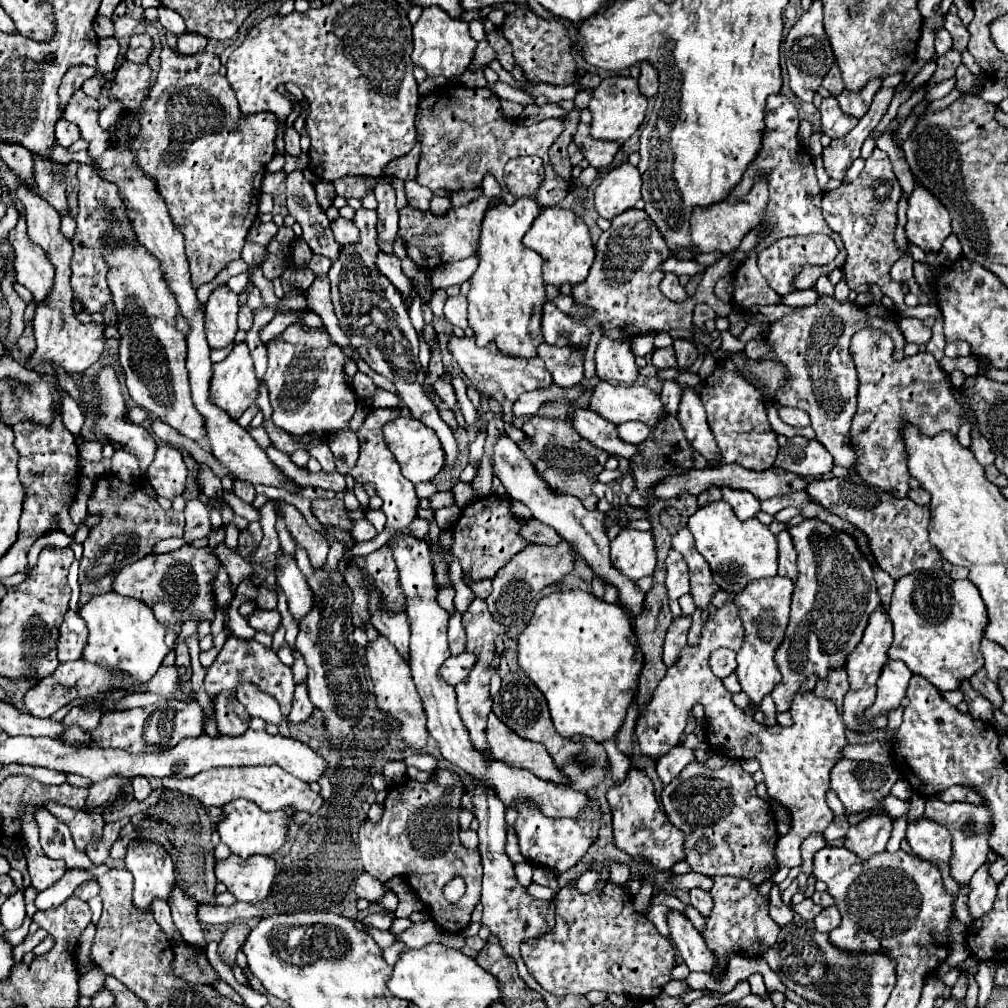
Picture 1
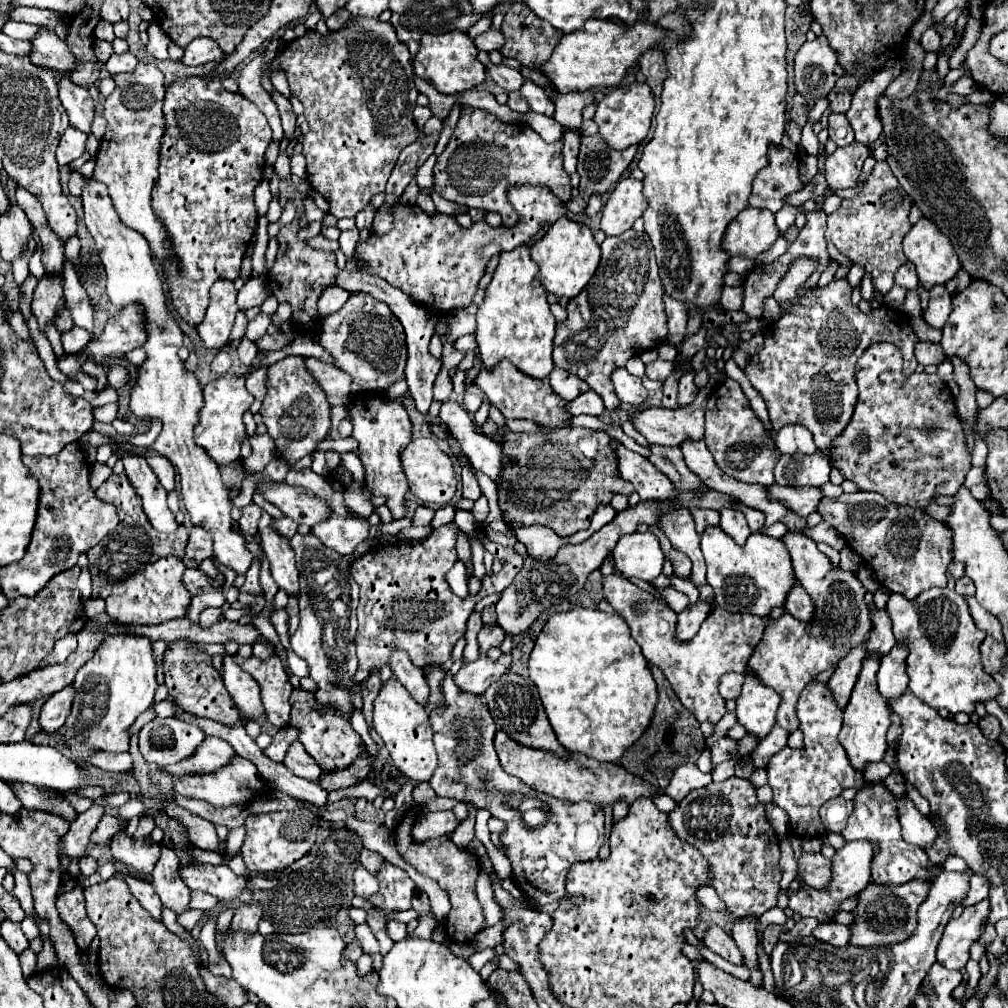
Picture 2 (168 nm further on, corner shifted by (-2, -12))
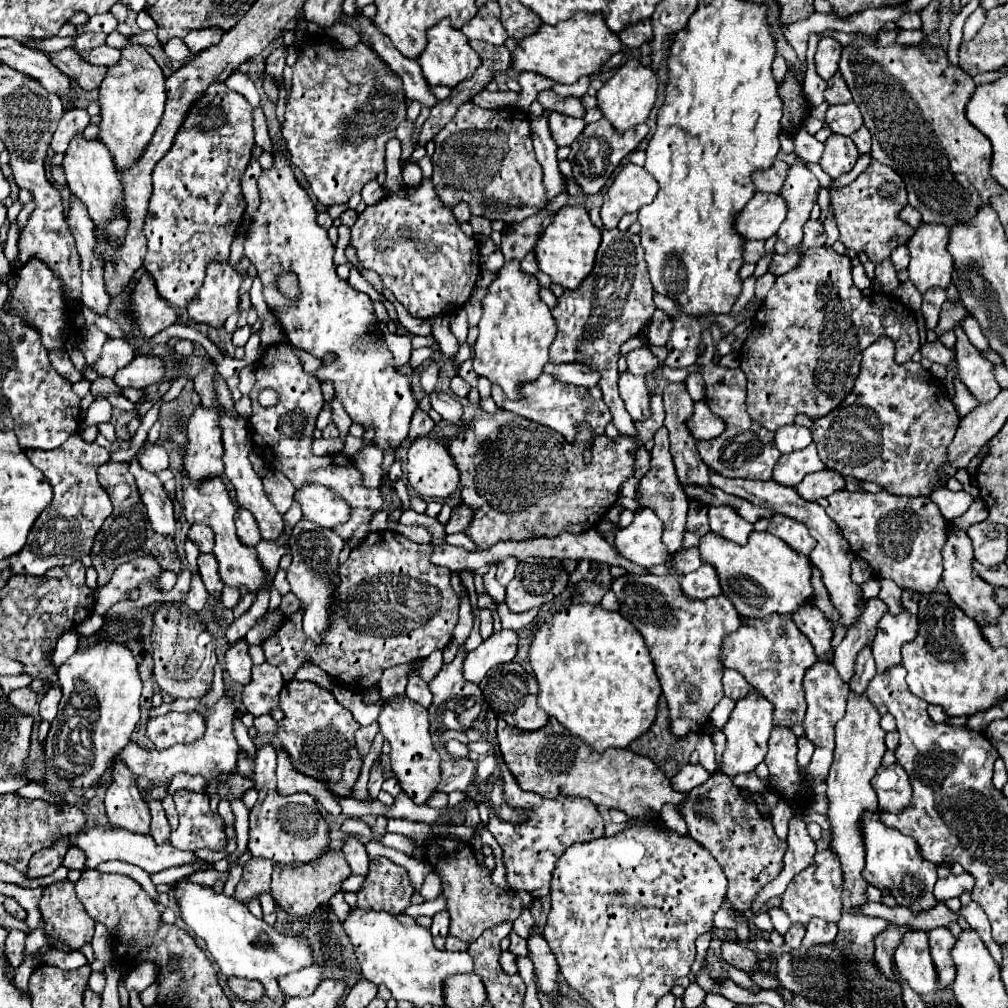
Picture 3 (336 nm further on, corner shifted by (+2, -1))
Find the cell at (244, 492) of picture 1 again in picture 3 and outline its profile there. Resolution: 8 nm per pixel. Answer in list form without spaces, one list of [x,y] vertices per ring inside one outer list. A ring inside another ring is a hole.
[[[240,509],[236,513],[236,535],[246,547],[256,547],[262,541],[258,523],[254,521],[252,513],[246,513],[246,509]]]

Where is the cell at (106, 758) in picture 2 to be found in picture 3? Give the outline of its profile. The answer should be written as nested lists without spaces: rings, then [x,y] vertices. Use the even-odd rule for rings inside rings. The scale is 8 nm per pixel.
[[[220,697],[218,703],[212,705],[212,707],[198,703],[196,711],[204,717],[204,723],[206,723],[206,731],[204,731],[202,739],[198,739],[194,743],[174,745],[174,747],[164,749],[164,751],[142,749],[136,743],[128,743],[122,749],[122,755],[118,755],[116,759],[126,761],[126,765],[130,767],[130,771],[134,775],[146,775],[156,785],[170,781],[178,773],[202,775],[202,777],[208,777],[208,779],[218,779],[218,775],[230,773],[234,763],[236,763],[236,757],[238,757],[238,743],[236,743],[234,733],[232,733],[232,719],[234,719],[234,711],[236,711],[234,703],[228,697]]]

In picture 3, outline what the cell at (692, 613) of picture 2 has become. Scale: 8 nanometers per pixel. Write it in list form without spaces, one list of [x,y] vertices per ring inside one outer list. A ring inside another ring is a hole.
[[[706,563],[700,569],[682,577],[682,589],[686,591],[686,597],[692,597],[692,599],[706,599],[722,593],[716,569]]]

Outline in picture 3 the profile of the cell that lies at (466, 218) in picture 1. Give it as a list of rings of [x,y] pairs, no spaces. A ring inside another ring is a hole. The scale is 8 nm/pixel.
[[[422,179],[418,187],[400,187],[400,191],[386,195],[380,203],[366,207],[354,227],[352,227],[352,239],[350,243],[356,247],[358,261],[362,267],[372,269],[380,275],[386,289],[392,291],[394,299],[412,315],[418,319],[430,319],[436,315],[450,315],[466,305],[470,299],[476,279],[480,275],[480,253],[476,247],[474,237],[466,237],[452,215],[450,209],[446,209],[442,203],[438,203],[438,195],[434,191],[434,185],[428,183],[428,179]]]

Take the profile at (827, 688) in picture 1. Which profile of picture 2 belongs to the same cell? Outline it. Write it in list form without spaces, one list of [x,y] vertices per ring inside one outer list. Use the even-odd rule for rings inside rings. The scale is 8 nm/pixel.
[[[860,644],[858,648],[852,648],[850,654],[842,660],[842,664],[838,664],[836,672],[828,680],[830,694],[832,694],[832,698],[834,698],[834,702],[838,704],[840,710],[844,710],[848,700],[850,700],[850,694],[852,694],[852,688],[854,688],[856,678],[860,674],[864,656],[866,656],[866,646],[864,644]]]

